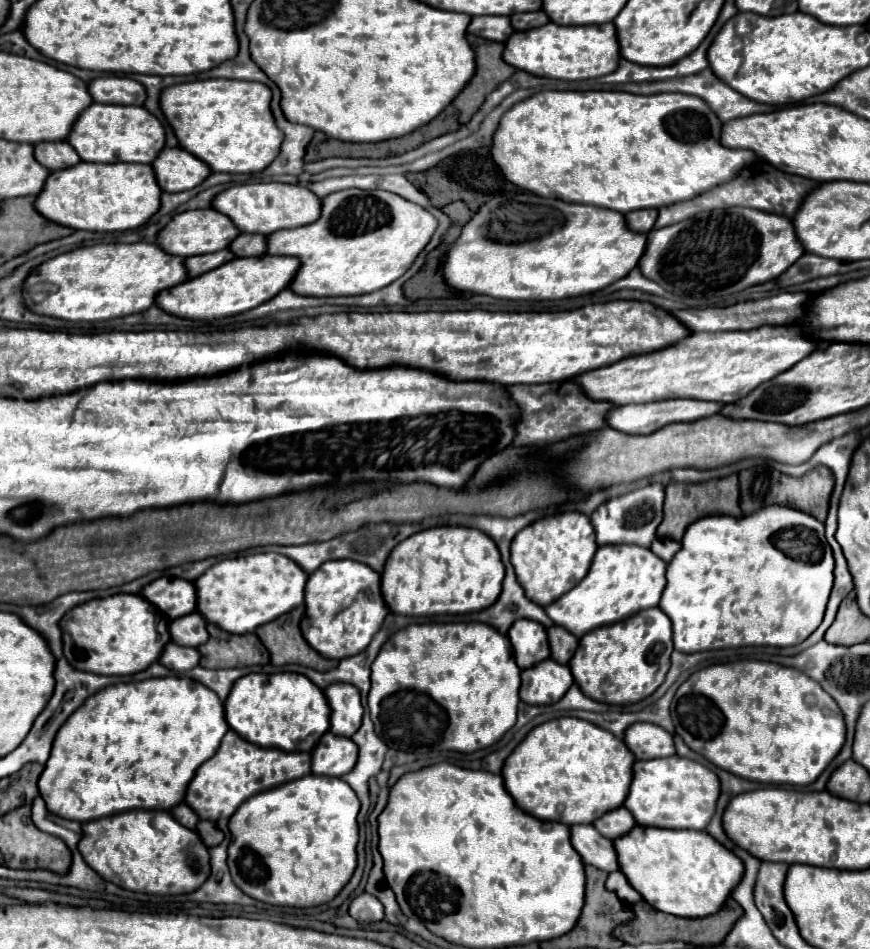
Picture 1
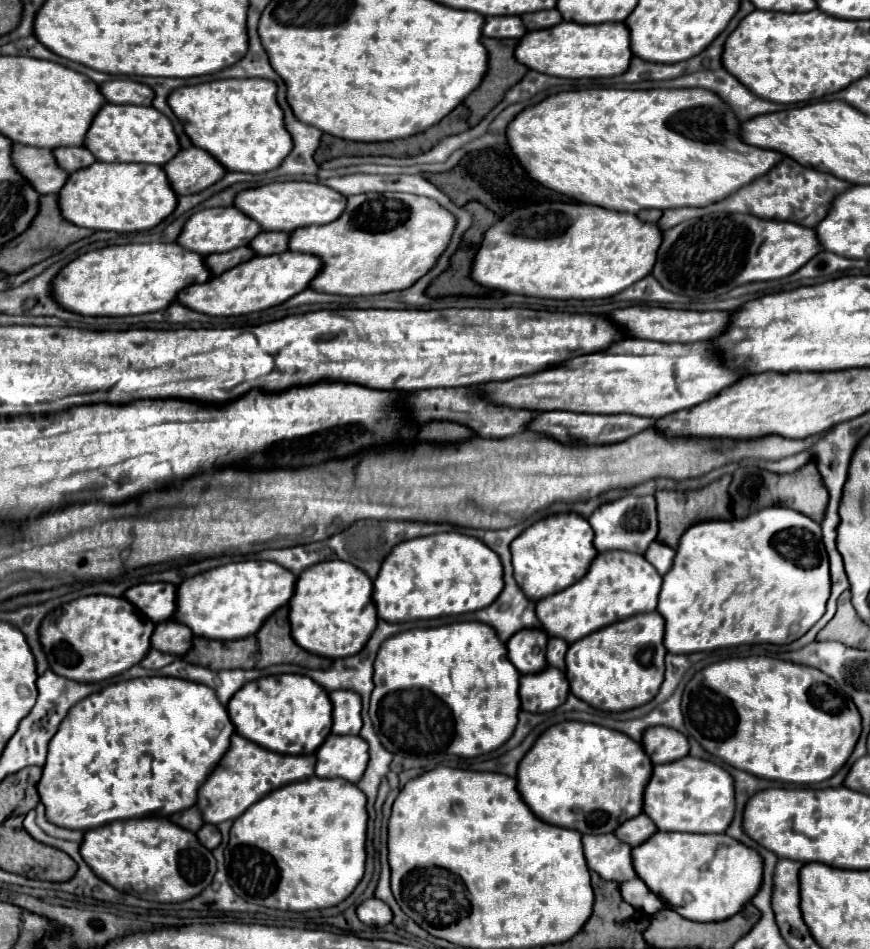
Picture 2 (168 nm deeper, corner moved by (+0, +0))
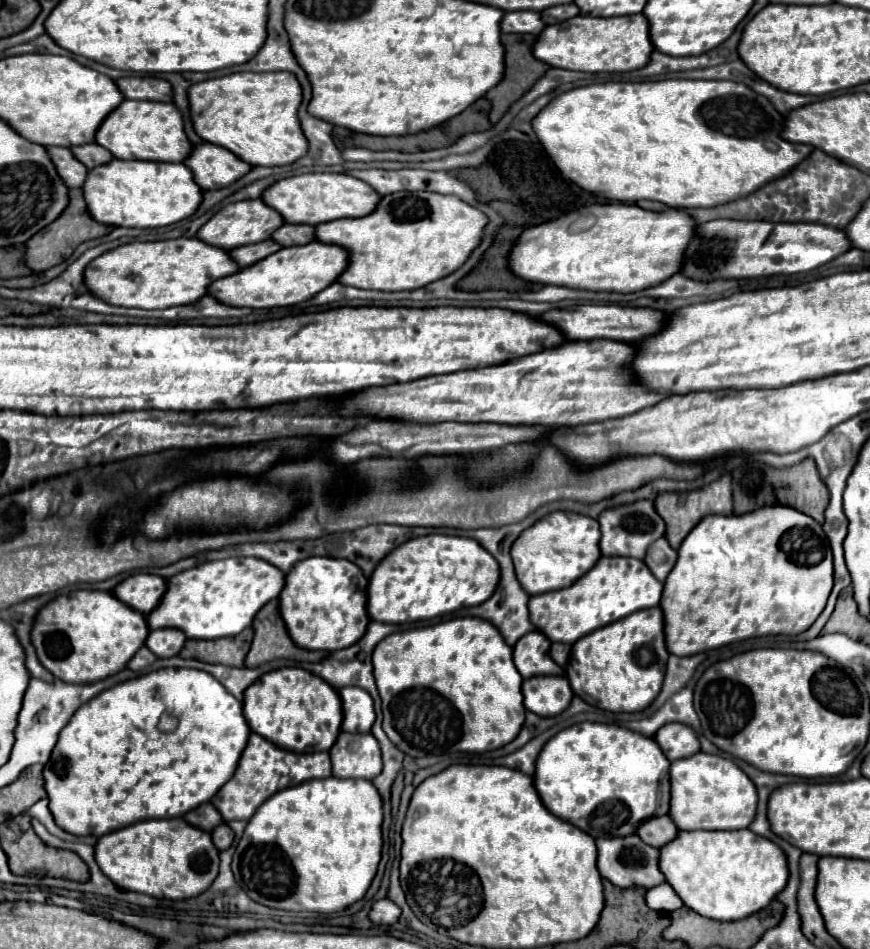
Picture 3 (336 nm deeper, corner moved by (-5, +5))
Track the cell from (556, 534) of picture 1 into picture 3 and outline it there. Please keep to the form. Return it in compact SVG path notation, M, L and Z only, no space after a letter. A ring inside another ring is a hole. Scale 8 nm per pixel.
M553 512L527 528L511 546L517 580L531 596L561 590L585 576L601 558L599 522L575 512Z

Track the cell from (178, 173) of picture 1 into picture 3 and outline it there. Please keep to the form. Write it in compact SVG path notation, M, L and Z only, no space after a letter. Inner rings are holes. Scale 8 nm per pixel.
M209 142L197 144L183 164L187 164L187 168L193 172L193 178L201 190L229 186L251 170L247 162Z

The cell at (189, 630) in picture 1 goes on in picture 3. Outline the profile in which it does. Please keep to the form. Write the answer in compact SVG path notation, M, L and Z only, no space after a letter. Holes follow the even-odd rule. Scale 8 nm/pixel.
M159 628L159 630L151 630L151 636L147 638L145 646L151 652L155 652L159 658L171 658L171 656L177 656L181 652L185 642L187 642L187 636L181 630Z

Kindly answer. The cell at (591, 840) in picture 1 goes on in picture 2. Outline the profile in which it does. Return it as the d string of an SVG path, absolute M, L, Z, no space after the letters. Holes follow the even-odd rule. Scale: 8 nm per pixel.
M584 835L582 845L588 867L602 879L616 883L636 879L632 865L632 847L620 841L616 835Z

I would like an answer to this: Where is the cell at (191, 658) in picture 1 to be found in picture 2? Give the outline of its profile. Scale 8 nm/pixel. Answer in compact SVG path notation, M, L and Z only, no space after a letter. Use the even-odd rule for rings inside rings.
M150 649L150 653L140 661L140 667L154 671L154 669L162 669L164 665L168 665L174 659L176 659L174 655L166 655L166 653L160 653L156 649Z

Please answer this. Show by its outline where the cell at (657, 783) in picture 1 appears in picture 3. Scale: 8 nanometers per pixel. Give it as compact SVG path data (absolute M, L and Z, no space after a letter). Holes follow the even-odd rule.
M697 752L671 762L669 816L679 830L741 830L755 816L757 792L747 774L729 758Z

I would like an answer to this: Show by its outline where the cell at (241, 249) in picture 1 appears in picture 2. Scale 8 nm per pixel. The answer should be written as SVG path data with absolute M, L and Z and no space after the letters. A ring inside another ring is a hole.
M262 231L258 237L254 237L254 241L250 243L252 249L256 249L258 255L274 255L274 253L284 253L288 251L288 233L280 233L280 231Z

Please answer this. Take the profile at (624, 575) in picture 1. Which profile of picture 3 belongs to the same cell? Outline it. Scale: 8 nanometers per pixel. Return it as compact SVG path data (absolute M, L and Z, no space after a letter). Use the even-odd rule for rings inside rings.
M601 556L595 568L579 578L573 586L531 596L529 616L539 632L543 632L551 642L573 644L581 636L591 634L615 620L621 620L637 610L659 606L663 592L663 582L659 582L643 560L623 558L623 556Z

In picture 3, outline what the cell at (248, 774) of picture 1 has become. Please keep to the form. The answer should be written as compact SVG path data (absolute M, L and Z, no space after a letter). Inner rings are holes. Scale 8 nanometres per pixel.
M251 734L247 746L237 762L233 776L219 788L219 792L211 798L211 804L219 808L225 822L231 820L249 820L255 810L275 792L301 784L311 778L327 778L331 776L331 762L329 752L315 752L315 754L299 754L285 748L275 746L273 742L265 740L259 734Z

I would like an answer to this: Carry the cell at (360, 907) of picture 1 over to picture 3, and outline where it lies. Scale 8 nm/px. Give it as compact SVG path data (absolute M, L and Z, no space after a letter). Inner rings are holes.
M383 898L383 900L377 900L377 902L371 906L369 918L371 918L371 922L375 922L375 924L393 924L393 922L397 922L399 914L401 914L399 906L395 906L389 898Z

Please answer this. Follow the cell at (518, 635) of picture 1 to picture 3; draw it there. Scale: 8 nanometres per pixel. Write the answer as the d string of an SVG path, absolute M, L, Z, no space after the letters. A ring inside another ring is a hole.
M539 630L527 632L527 636L523 636L523 640L519 640L519 644L515 644L513 660L523 678L541 676L541 674L545 674L545 676L563 674L563 668L557 666L549 658L549 646L551 646L551 642Z

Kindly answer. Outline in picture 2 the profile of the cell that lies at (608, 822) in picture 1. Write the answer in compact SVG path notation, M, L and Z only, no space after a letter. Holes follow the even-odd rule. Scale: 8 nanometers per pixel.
M638 815L632 821L626 821L620 825L620 829L616 831L616 837L626 841L630 847L638 847L644 841L648 841L654 833L658 831L658 827L654 825L654 821L648 815Z

